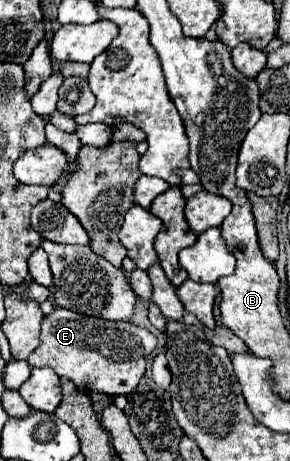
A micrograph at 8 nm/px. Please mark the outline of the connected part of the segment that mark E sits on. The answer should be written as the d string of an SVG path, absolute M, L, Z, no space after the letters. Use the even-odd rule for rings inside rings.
M55 307L41 327L41 343L29 355L31 367L51 367L59 377L67 377L79 391L99 391L105 395L129 395L141 381L147 357L157 347L157 339L133 323L111 323Z

